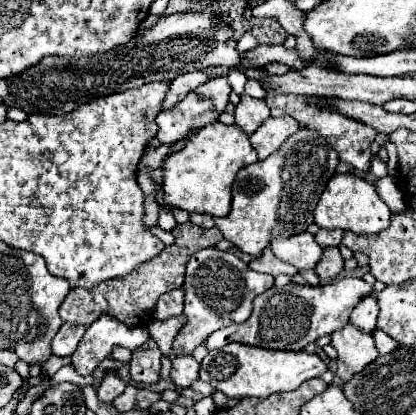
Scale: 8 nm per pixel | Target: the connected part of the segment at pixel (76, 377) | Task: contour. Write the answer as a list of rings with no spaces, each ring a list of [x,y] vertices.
[[[66,365],[59,369],[53,376],[51,376],[49,388],[63,382],[71,382],[78,385],[87,386],[92,385],[93,381],[94,381],[93,373],[83,377],[79,375],[71,365]]]

